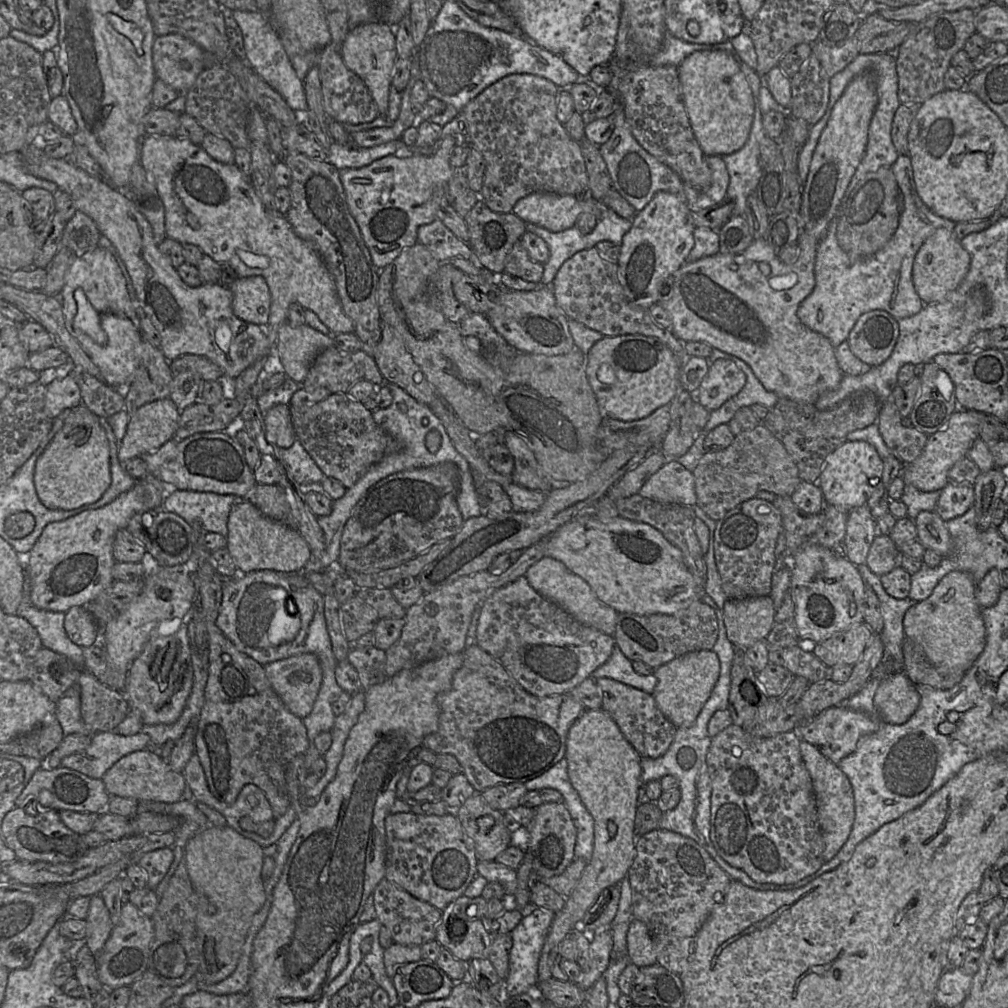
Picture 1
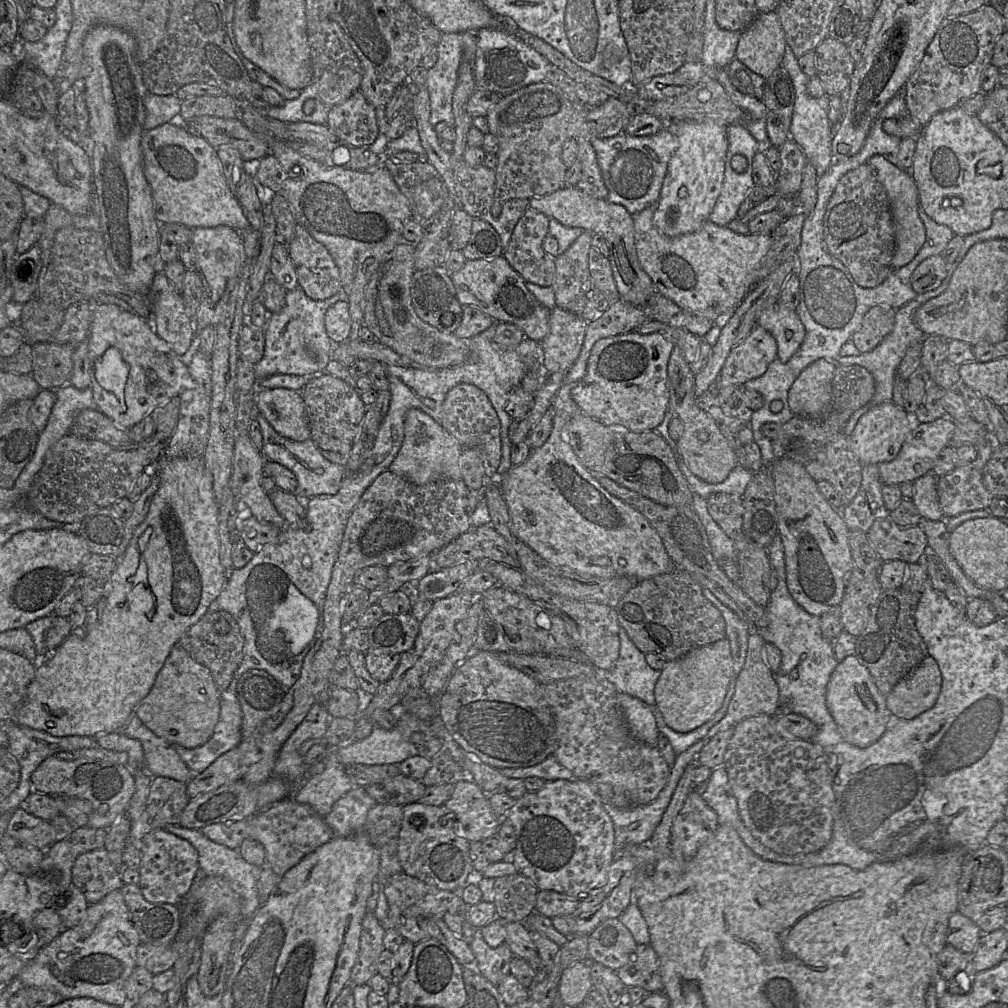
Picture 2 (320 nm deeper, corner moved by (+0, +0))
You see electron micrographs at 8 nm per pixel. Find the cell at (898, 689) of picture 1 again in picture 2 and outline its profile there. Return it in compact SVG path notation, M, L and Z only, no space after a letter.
M926 656L886 696L890 715L911 720L931 709L940 694L942 676L936 660Z

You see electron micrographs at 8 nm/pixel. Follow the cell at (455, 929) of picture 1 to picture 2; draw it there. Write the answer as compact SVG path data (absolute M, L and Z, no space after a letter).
M476 929L469 946L475 956L476 969L494 986L511 974L510 961L514 955L506 944L491 948L485 942L481 930Z

